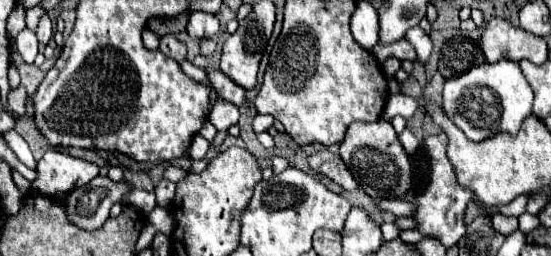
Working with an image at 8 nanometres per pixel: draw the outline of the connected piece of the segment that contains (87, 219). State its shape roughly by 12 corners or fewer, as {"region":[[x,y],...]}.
{"region":[[95,176],[65,198],[69,218],[95,230],[133,186]]}

